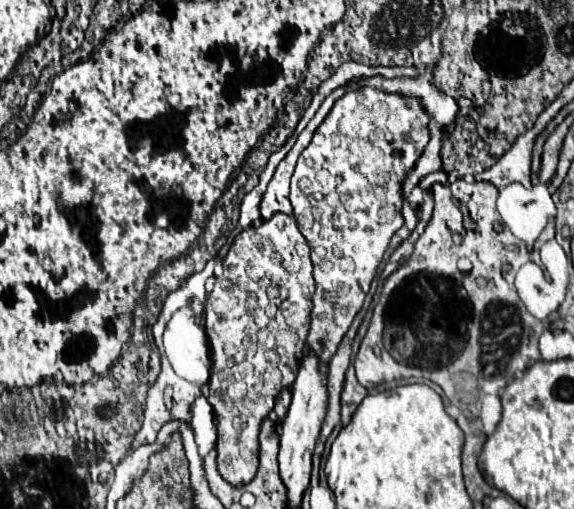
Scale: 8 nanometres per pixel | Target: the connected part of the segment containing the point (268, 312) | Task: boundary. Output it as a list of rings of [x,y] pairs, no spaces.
[[[274,213],[272,219],[264,221],[252,233],[248,233],[246,229],[234,239],[224,259],[224,271],[216,279],[214,289],[206,299],[204,321],[212,351],[212,369],[206,399],[216,417],[218,431],[216,465],[222,479],[234,487],[242,487],[254,479],[260,463],[258,459],[260,425],[274,409],[276,395],[284,387],[290,387],[296,379],[310,327],[312,295],[314,295],[313,264],[308,243],[304,235],[298,231],[294,217],[286,213]]]

